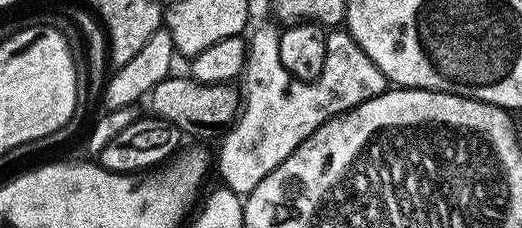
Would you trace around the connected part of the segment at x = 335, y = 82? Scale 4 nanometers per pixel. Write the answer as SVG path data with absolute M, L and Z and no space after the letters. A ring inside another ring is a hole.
M278 26L259 27L253 31L247 39L247 62L243 65L241 76L241 84L243 83L241 114L230 127L226 128L224 135L227 136L219 147L219 173L223 177L222 186L237 192L240 197L245 197L250 191L257 189L257 185L261 185L261 181L265 181L265 177L269 177L269 173L273 173L273 169L277 169L277 165L281 165L281 161L285 161L285 157L289 157L289 153L293 153L297 145L306 141L321 125L325 125L335 115L360 107L362 103L377 97L389 87L381 69L377 69L377 65L369 61L365 49L357 45L355 38L346 29L335 29L328 34L327 56L323 58L323 68L314 81L294 78L285 69L279 56Z

